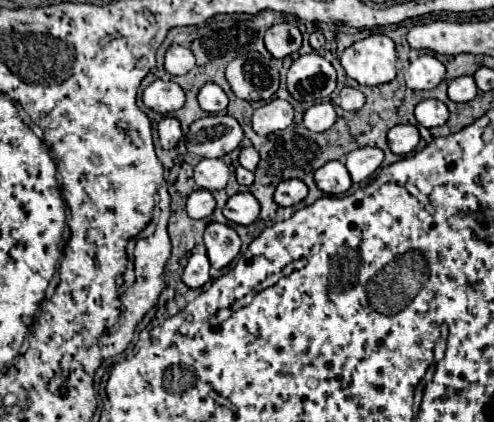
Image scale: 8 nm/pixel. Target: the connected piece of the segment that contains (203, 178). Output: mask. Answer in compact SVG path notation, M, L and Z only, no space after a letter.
M201 159L195 167L195 183L207 191L219 191L229 181L229 167L223 159Z

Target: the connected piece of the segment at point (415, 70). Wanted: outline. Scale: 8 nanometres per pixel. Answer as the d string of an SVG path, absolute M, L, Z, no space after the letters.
M419 55L405 71L405 83L413 91L433 89L445 79L445 67L433 55Z

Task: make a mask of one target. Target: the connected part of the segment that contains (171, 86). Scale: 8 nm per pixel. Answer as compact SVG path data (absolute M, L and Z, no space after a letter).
M157 79L143 91L143 103L161 115L167 115L185 105L185 93L177 83Z

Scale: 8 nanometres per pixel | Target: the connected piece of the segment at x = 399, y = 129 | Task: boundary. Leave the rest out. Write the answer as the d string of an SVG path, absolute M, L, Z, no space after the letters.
M395 125L387 135L387 143L395 155L409 155L419 143L419 131L413 125Z

